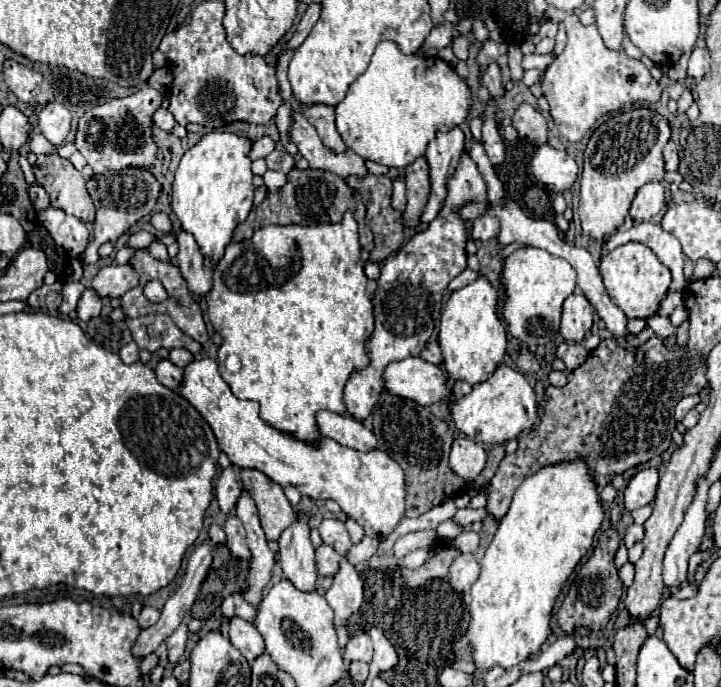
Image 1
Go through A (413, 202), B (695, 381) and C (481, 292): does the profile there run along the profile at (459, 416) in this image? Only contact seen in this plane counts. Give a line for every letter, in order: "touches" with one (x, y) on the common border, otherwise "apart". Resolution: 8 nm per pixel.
A: apart
B: touches (529, 429)
C: touches (489, 377)

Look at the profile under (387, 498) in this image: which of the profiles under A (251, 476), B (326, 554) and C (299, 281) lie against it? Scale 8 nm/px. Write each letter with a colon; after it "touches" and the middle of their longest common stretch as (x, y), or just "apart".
A: touches (266, 475)
B: apart
C: touches (259, 408)

